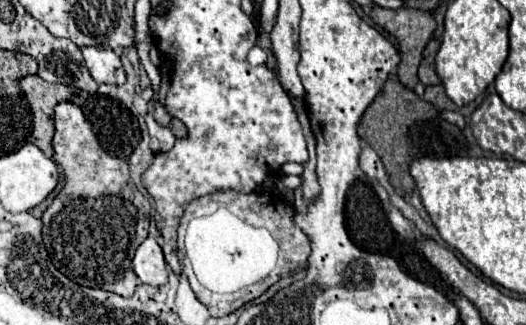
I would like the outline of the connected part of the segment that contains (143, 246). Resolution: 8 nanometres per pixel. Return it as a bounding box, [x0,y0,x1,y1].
[132,237,168,287]

